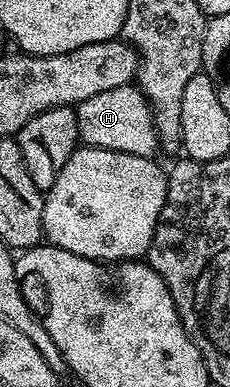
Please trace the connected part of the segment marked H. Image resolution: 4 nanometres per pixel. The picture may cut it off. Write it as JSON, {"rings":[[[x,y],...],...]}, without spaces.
{"rings":[[[133,83],[124,86],[116,86],[116,90],[104,90],[104,94],[95,94],[84,102],[76,105],[78,114],[78,139],[87,148],[103,148],[104,150],[116,150],[120,154],[132,154],[133,156],[155,155],[159,151],[158,131],[154,125],[154,112],[150,109],[150,103],[145,94]]]}

